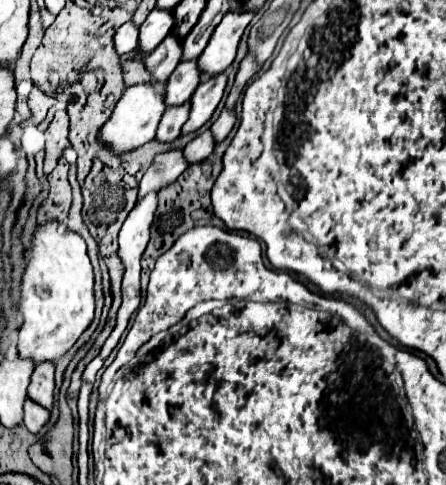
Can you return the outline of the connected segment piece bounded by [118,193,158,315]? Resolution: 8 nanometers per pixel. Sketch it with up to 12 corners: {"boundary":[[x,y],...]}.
{"boundary":[[156,193],[126,217],[118,235],[124,263],[122,305],[140,305],[140,257],[150,239]]}

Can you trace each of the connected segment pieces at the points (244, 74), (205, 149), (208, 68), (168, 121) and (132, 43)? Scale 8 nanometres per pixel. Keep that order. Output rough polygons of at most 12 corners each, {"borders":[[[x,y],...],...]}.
{"borders":[[[244,57],[226,109],[234,109],[246,83],[260,71],[254,57]],[[210,131],[184,147],[188,165],[204,161],[214,149]],[[226,13],[198,57],[202,79],[224,73],[254,13]],[[188,103],[164,111],[156,141],[170,143],[188,119]],[[128,21],[114,33],[118,55],[138,47],[138,27]]]}

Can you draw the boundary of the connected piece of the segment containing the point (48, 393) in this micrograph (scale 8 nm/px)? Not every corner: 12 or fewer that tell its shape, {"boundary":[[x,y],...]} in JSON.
{"boundary":[[54,363],[36,365],[28,397],[46,409],[54,399]]}

